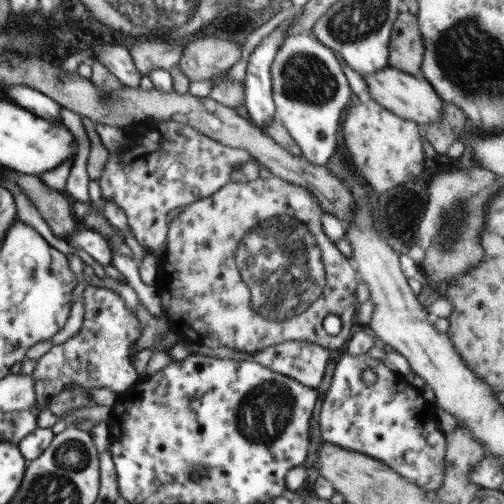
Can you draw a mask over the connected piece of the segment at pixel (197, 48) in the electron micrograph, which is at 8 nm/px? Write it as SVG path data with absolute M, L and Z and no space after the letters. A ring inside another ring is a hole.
M198 36L182 50L177 66L191 81L209 80L225 73L241 56L241 46L217 36Z

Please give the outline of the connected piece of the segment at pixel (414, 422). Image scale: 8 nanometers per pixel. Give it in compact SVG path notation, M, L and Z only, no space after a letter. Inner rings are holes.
M346 352L335 358L336 365L331 382L319 408L318 424L322 440L341 448L365 453L375 460L384 462L409 482L420 486L427 494L435 492L444 482L444 462L447 458L449 434L441 428L437 406L425 400L422 388L413 388L409 380L404 380L397 372L385 368L381 361L369 358L366 354L351 356ZM363 370L372 370L375 373L375 383L368 388L361 381Z

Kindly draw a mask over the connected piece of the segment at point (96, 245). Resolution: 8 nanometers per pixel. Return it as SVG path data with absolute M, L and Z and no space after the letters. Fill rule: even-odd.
M79 226L70 236L67 235L64 241L76 250L84 250L102 268L111 265L111 251L106 238L99 233Z

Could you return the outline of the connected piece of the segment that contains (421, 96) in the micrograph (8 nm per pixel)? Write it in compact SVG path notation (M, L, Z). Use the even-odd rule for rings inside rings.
M387 66L380 68L379 71L362 76L362 79L366 82L370 98L398 117L405 120L414 120L415 123L425 126L437 121L441 116L442 100L437 96L432 85L423 77L416 78L409 73Z

